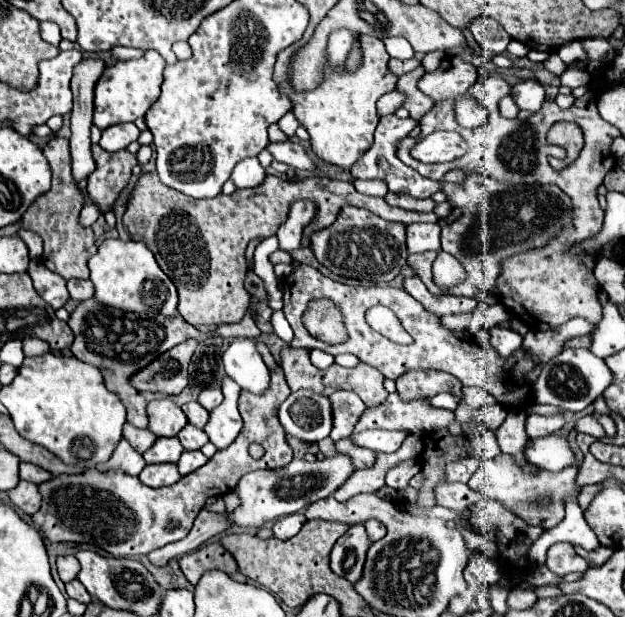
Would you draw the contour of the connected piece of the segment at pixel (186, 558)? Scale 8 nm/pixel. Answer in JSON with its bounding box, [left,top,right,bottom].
[179,543,235,585]

